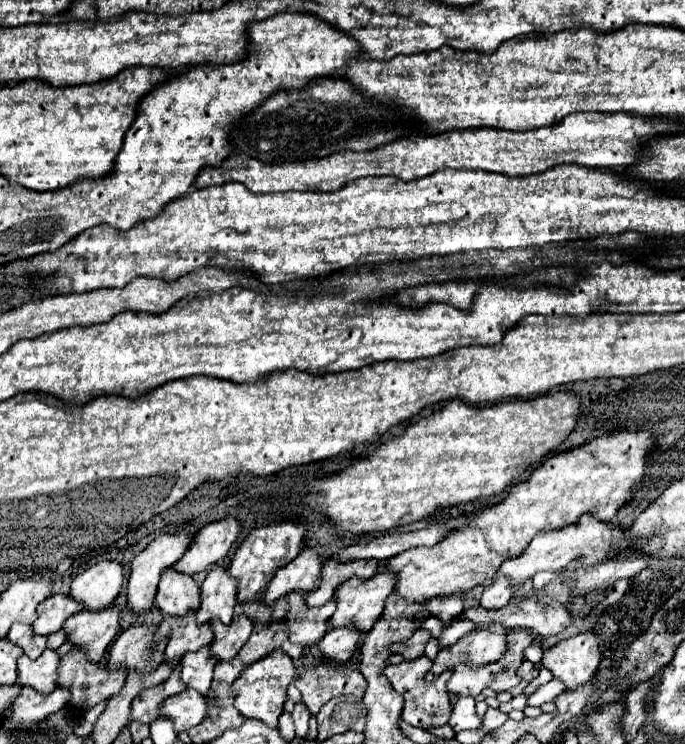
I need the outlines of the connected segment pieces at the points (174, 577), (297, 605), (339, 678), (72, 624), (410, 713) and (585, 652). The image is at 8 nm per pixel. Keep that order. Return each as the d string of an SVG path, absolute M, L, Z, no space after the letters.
M168 568L158 584L156 606L162 614L168 616L184 616L190 610L200 608L200 586L192 576L180 574Z
M292 592L286 596L290 610L286 612L284 622L290 642L304 646L304 652L308 652L310 646L320 642L320 638L328 632L328 618L334 614L336 604L330 600L320 608L310 608L306 606L304 596L306 594L302 592Z
M320 664L316 668L306 670L294 684L302 692L302 700L312 716L316 716L330 698L362 698L366 692L366 680L362 678L360 670L346 664Z
M108 606L102 612L82 610L64 622L68 642L88 656L92 662L104 660L104 654L118 634L120 610Z
M420 656L416 660L410 662L402 662L396 666L386 666L384 674L390 680L392 688L404 696L404 710L402 710L402 720L418 726L418 728L426 728L426 726L442 726L448 722L452 708L450 708L450 700L448 700L448 688L446 688L446 680L450 678L450 670L442 672L438 676L438 680L432 682L424 682L426 672L432 668L432 660L428 660L426 656Z
M582 632L570 640L562 640L556 646L544 650L542 666L548 668L554 678L562 680L566 690L576 690L588 684L600 664L600 636Z

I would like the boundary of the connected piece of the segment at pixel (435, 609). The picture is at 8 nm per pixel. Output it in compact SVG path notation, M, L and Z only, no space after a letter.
M446 596L446 598L434 598L426 602L426 608L430 616L442 620L442 622L452 622L456 620L462 610L464 610L464 598L462 596Z

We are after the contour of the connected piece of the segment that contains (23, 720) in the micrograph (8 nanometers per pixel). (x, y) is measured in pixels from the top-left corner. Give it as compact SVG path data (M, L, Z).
M22 688L22 692L14 698L10 712L12 720L18 722L20 728L34 728L44 722L50 714L62 710L68 702L68 688L56 688L52 694L38 694L32 688Z

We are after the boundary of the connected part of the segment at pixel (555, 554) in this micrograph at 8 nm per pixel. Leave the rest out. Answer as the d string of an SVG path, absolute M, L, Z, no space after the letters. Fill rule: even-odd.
M584 514L572 526L536 534L534 540L524 548L524 552L520 556L508 558L508 562L502 562L496 576L508 578L510 586L520 586L520 584L524 584L524 580L532 578L536 572L542 572L542 570L590 568L594 564L600 564L604 558L608 558L614 552L614 544L616 544L616 526L602 522L602 520L594 518L592 514Z

